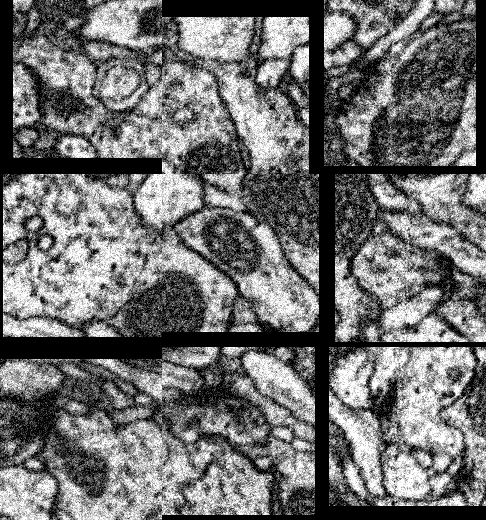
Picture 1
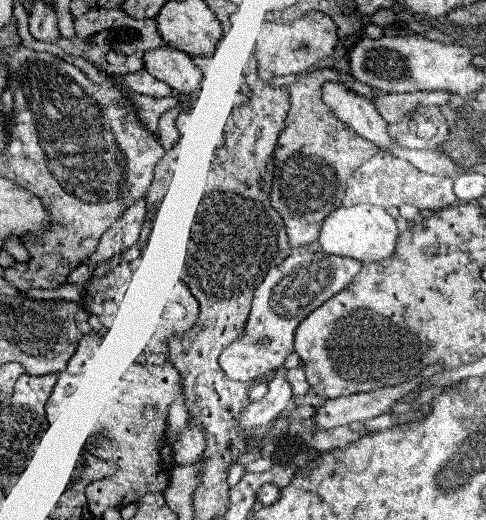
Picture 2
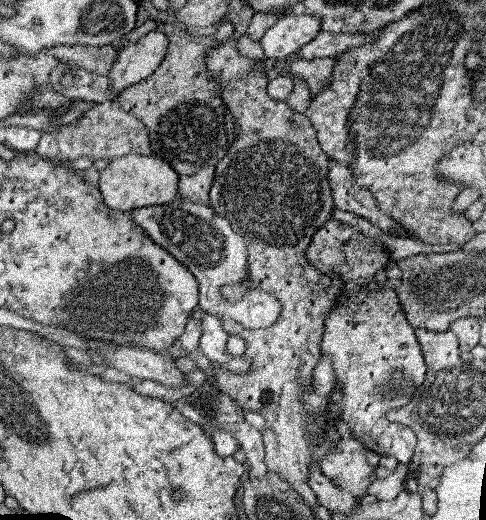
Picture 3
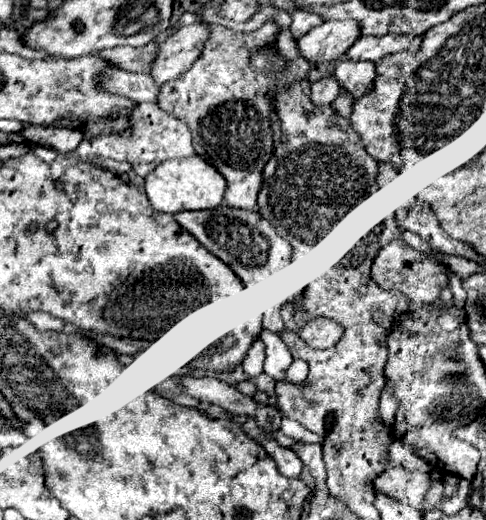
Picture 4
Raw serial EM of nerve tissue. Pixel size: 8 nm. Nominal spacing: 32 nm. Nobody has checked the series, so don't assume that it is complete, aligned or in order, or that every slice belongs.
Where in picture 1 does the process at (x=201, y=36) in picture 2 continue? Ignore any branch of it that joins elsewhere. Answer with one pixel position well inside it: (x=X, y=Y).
(x=288, y=24)

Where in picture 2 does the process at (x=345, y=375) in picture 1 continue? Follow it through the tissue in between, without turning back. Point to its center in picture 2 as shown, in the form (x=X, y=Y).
(x=188, y=451)

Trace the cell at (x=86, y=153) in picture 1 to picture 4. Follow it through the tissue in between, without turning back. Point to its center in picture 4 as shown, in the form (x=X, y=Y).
(x=61, y=140)

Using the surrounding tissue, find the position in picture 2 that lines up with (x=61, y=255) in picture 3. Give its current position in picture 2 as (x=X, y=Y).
(x=434, y=303)

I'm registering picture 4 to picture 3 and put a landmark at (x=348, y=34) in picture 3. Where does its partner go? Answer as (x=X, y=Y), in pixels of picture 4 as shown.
(x=392, y=37)

